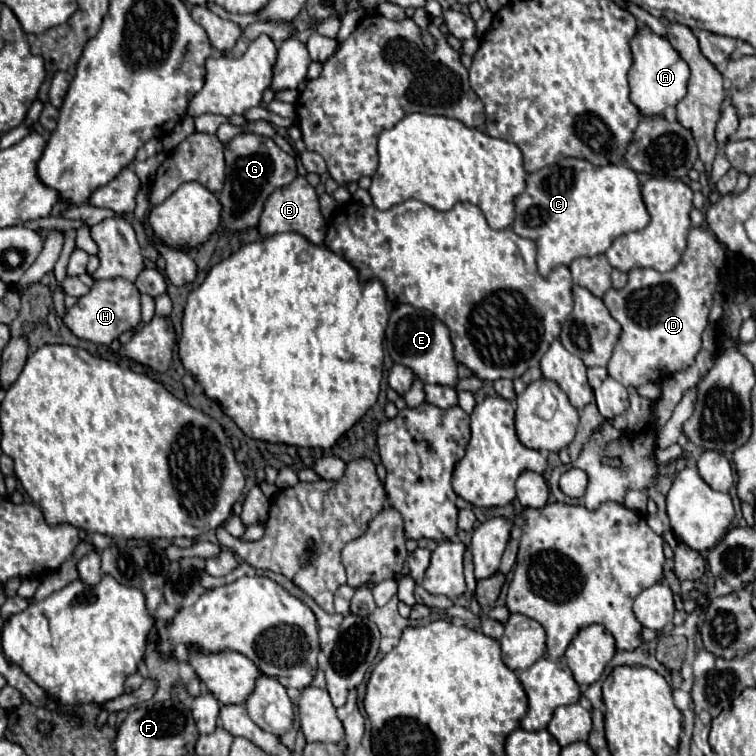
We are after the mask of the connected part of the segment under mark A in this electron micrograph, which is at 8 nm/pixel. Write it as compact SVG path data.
M648 25L638 27L636 35L630 39L630 51L634 59L628 73L632 103L642 115L662 115L666 105L676 105L684 97L690 69L672 43L666 37L656 35Z

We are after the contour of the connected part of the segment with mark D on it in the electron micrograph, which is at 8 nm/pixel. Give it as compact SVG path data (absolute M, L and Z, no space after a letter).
M706 227L692 229L688 235L686 251L672 271L658 273L654 269L632 269L628 273L628 283L624 289L610 289L602 297L610 315L622 325L622 333L608 361L608 373L616 381L620 381L624 387L640 387L648 381L662 383L666 375L688 369L696 361L696 355L700 351L700 335L708 325L712 293L716 291L720 281L720 269L716 265L722 265L724 257L726 249L714 239L710 231L706 231Z

